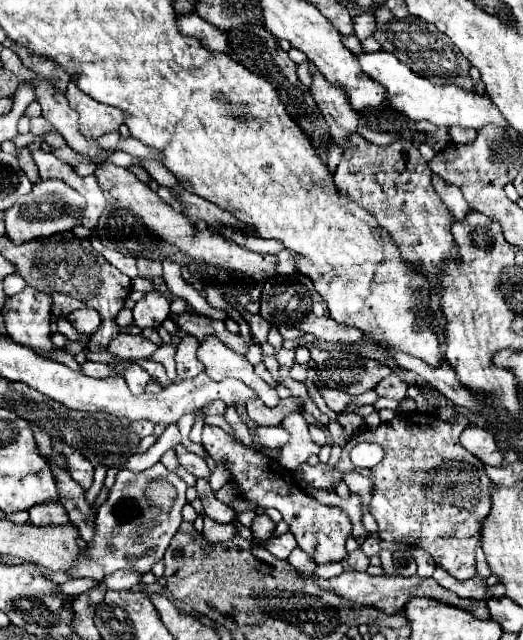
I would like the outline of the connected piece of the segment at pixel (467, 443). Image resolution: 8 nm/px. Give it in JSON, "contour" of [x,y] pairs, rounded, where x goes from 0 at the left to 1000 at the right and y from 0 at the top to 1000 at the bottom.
{"contour":[[[895,663],[887,675],[880,678],[880,694],[902,706],[914,719],[937,728],[960,728],[964,716],[952,697],[945,694],[945,681],[937,678],[933,669],[914,666],[914,663]]]}

